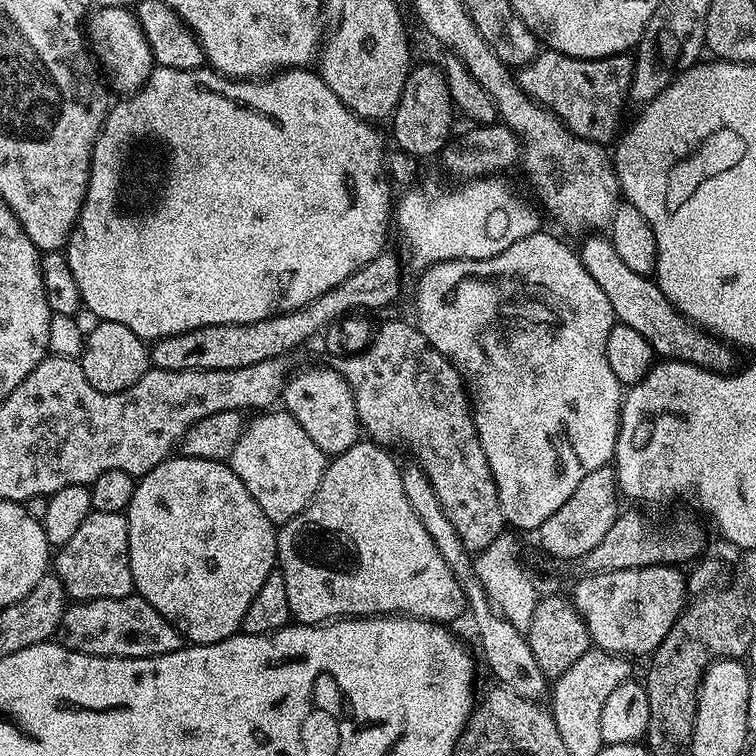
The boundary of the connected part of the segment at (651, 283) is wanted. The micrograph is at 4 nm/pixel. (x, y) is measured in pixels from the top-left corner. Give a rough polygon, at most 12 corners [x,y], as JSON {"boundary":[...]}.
{"boundary":[[607,235],[578,248],[617,321],[657,357],[727,373],[733,349],[685,318]]}

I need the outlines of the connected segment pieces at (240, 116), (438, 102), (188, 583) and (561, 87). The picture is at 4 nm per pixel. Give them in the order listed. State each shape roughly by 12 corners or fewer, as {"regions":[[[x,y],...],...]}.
{"regions":[[[156,66],[66,245],[145,342],[385,251],[379,127],[321,76]],[[417,63],[390,117],[395,147],[439,157],[453,135],[443,67]],[[227,463],[137,479],[132,582],[185,641],[237,635],[276,533]],[[540,50],[518,83],[578,138],[621,131],[633,57]]]}

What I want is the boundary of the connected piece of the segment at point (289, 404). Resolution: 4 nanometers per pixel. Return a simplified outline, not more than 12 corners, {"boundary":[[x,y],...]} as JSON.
{"boundary":[[335,367],[289,375],[283,407],[331,458],[362,438]]}

